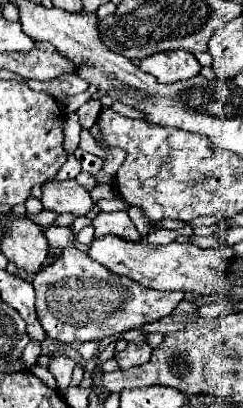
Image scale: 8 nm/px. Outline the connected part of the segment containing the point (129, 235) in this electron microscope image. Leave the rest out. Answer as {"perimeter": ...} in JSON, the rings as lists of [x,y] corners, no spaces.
{"perimeter":[[[115,211],[115,213],[99,213],[93,221],[95,227],[95,237],[103,237],[103,235],[117,235],[129,241],[139,241],[139,233],[133,225],[133,221],[129,219],[127,211]]]}

